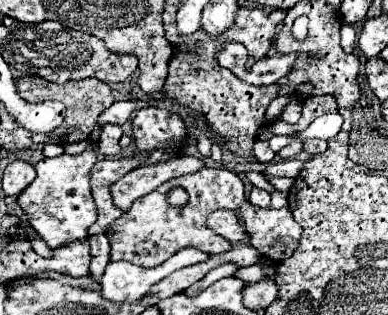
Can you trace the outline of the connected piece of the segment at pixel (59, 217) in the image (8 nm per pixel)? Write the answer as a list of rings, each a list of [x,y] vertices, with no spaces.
[[[88,141],[88,147],[80,155],[62,153],[54,159],[42,159],[36,165],[38,175],[34,183],[18,195],[18,205],[24,209],[30,225],[36,229],[36,233],[40,233],[50,249],[88,237],[86,229],[98,219],[98,211],[90,193],[90,169],[98,161],[94,145],[96,141]]]

